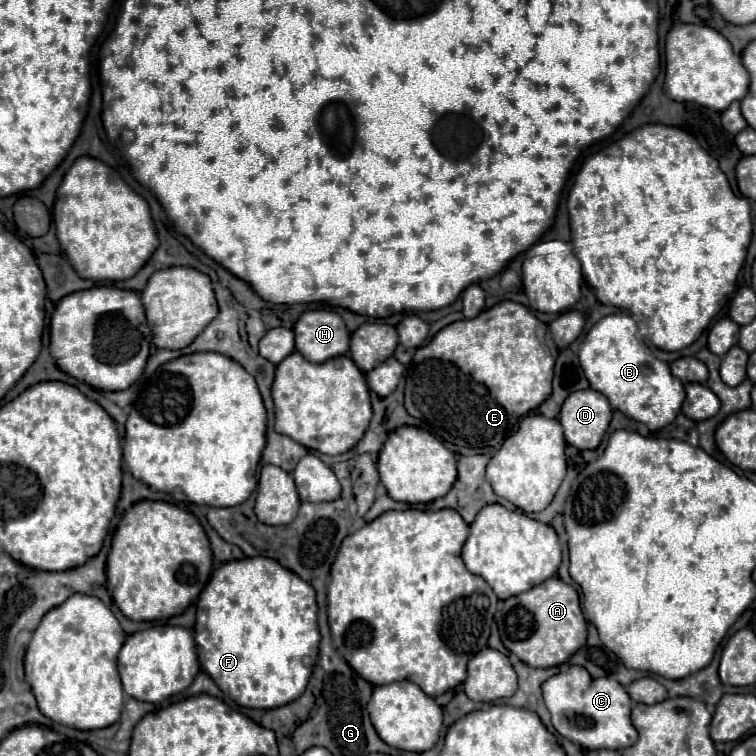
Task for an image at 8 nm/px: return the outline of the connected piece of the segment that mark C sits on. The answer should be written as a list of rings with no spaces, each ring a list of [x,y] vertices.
[[[569,666],[567,670],[547,678],[541,684],[541,690],[555,730],[573,744],[589,750],[623,750],[637,742],[637,730],[629,718],[631,698],[619,682],[611,678],[593,678],[585,668]]]

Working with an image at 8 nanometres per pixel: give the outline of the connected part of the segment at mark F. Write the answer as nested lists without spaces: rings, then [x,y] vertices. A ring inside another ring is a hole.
[[[255,556],[225,562],[213,570],[199,596],[193,634],[201,670],[207,672],[229,698],[247,708],[283,706],[301,696],[317,662],[319,628],[313,586],[273,558]]]

